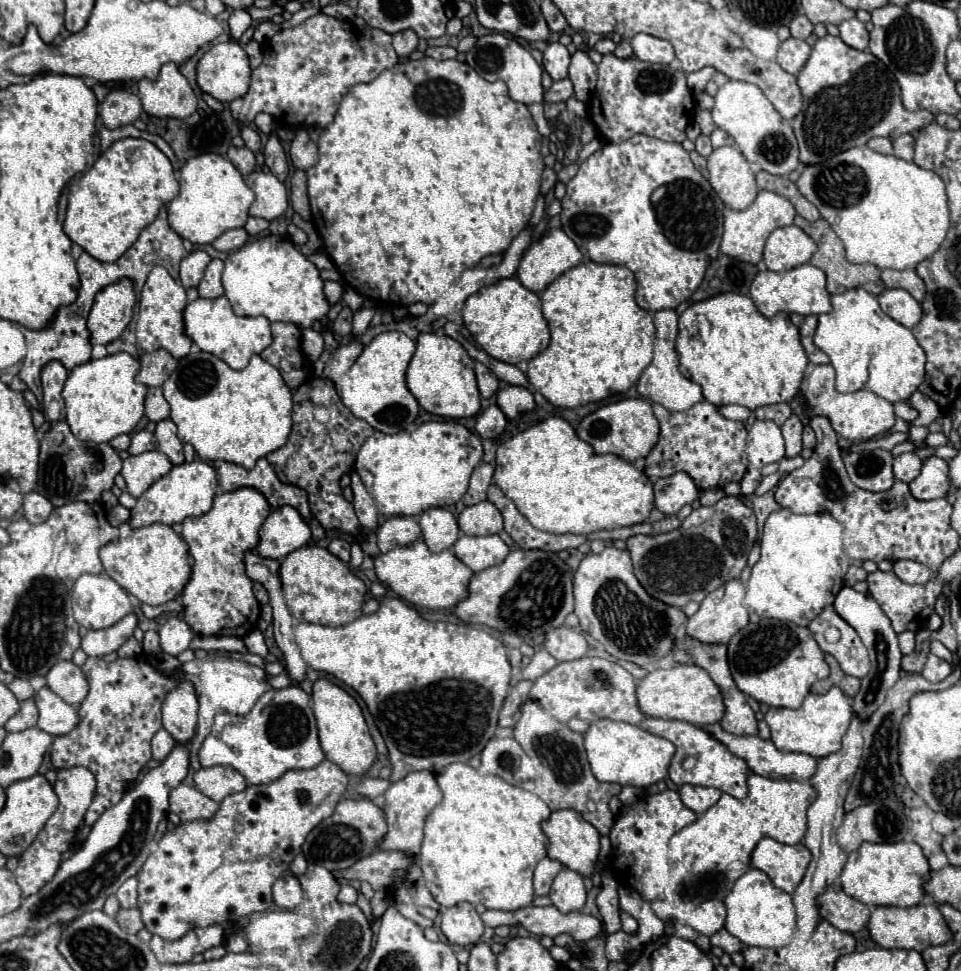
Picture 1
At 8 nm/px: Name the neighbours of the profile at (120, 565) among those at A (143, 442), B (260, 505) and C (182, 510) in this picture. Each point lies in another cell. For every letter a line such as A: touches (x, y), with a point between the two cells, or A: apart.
A: apart
B: touches (190, 561)
C: touches (161, 523)

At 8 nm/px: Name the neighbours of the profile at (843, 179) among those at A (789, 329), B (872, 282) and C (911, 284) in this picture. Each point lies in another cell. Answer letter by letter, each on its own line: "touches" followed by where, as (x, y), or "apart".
A: apart
B: touches (844, 247)
C: touches (897, 269)

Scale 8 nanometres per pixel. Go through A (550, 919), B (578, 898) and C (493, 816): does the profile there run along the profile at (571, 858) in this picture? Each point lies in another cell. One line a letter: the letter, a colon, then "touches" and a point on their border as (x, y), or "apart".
A: apart
B: touches (574, 870)
C: touches (544, 833)

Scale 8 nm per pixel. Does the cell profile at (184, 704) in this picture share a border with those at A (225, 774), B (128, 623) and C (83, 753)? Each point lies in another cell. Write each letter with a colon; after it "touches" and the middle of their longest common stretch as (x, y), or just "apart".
A: apart
B: apart
C: touches (162, 701)

